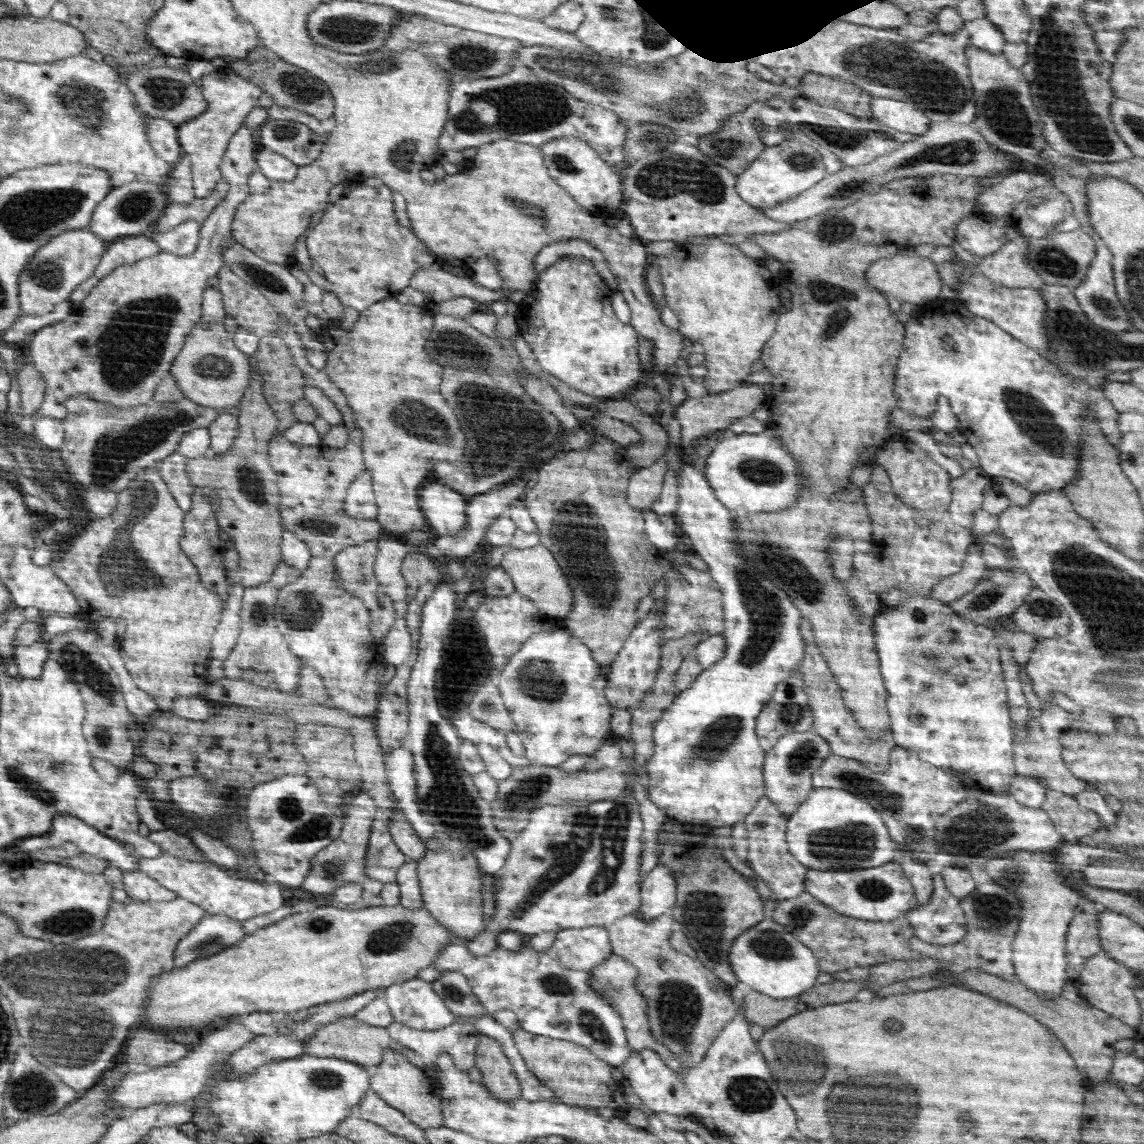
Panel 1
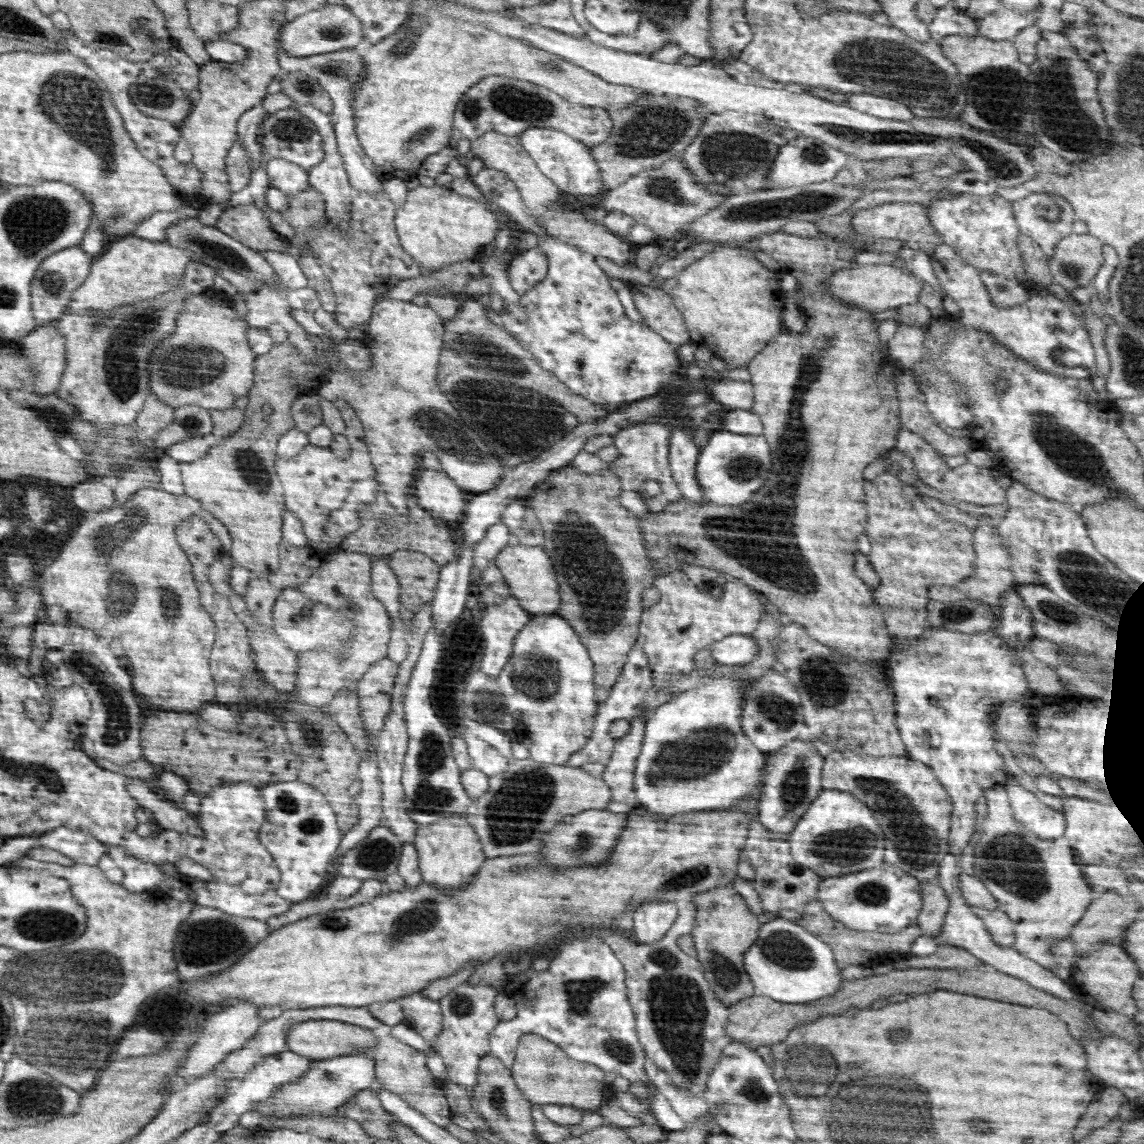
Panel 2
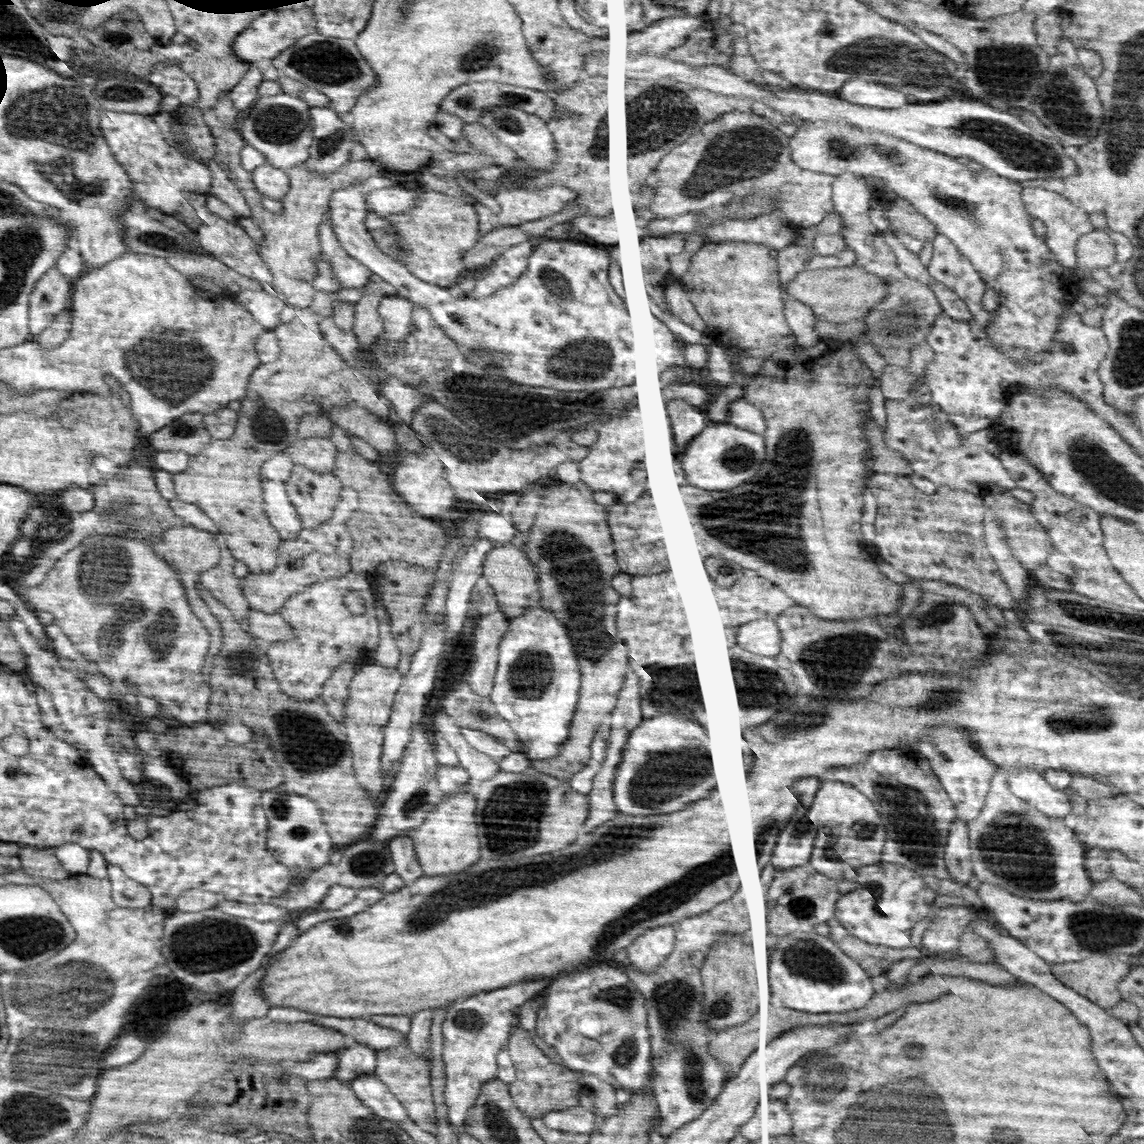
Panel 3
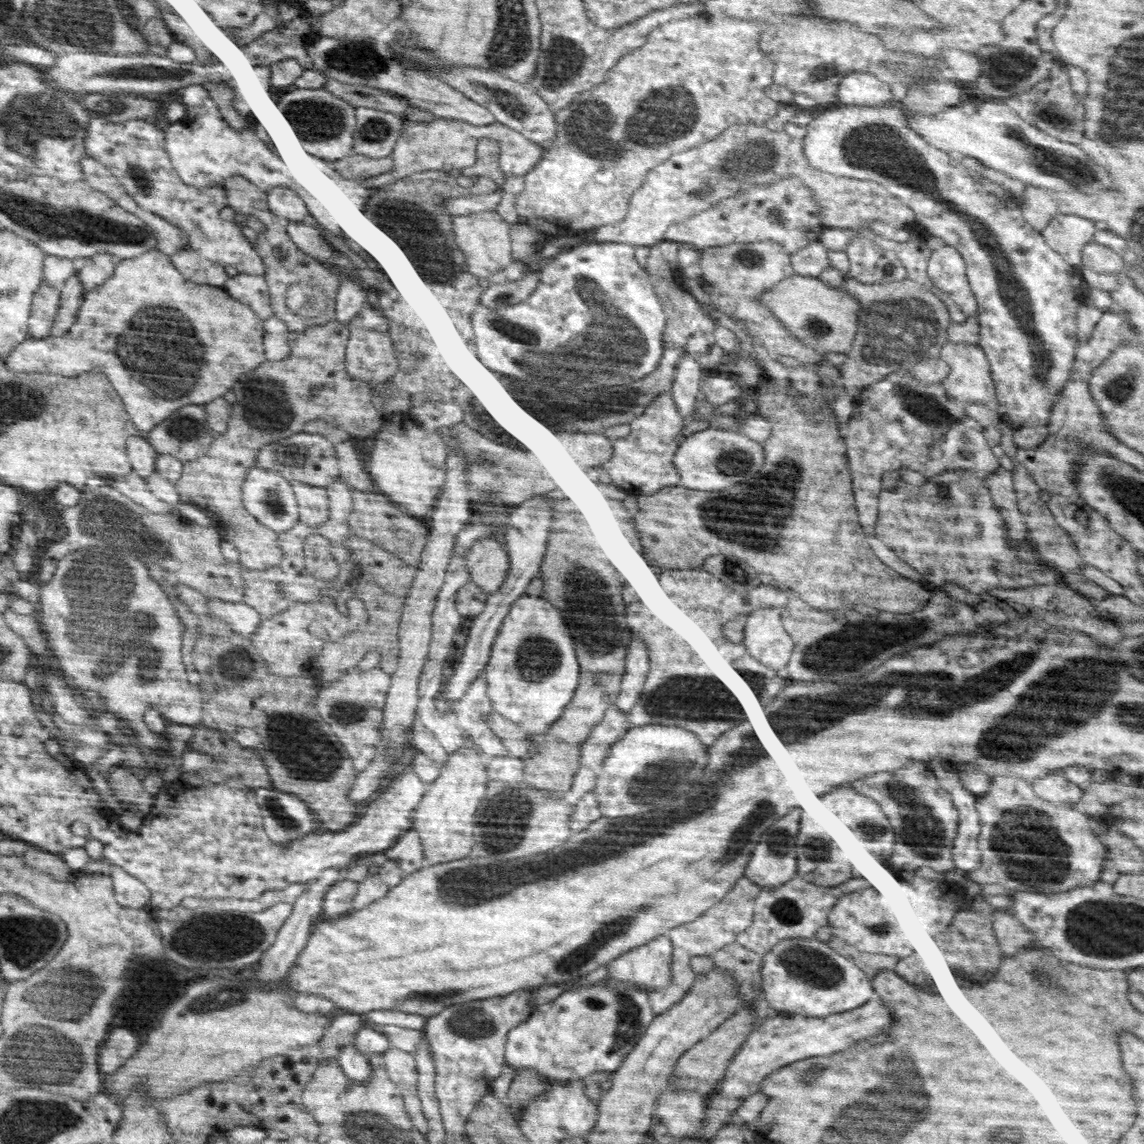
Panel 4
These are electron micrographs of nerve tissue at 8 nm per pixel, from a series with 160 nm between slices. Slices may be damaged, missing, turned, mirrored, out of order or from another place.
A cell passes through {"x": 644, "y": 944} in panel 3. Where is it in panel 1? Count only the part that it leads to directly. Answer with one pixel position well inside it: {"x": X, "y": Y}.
{"x": 659, "y": 890}

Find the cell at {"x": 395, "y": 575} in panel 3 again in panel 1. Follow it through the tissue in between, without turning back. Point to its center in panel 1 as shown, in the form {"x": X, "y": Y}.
{"x": 418, "y": 569}

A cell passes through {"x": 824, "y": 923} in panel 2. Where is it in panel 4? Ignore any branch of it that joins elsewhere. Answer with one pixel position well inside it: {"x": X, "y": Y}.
{"x": 870, "y": 964}

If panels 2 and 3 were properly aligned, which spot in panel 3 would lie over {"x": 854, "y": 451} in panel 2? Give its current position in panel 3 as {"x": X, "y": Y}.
{"x": 858, "y": 443}

